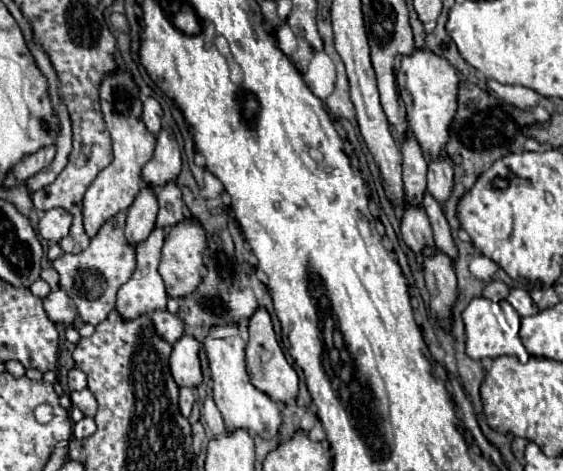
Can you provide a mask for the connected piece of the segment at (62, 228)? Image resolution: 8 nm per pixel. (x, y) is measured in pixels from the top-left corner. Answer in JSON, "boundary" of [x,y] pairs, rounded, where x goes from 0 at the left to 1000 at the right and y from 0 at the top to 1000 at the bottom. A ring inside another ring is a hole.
{"boundary":[[[87,444],[73,452],[69,465],[69,499],[91,516],[108,512],[119,503],[126,482],[126,456],[115,444]]]}

